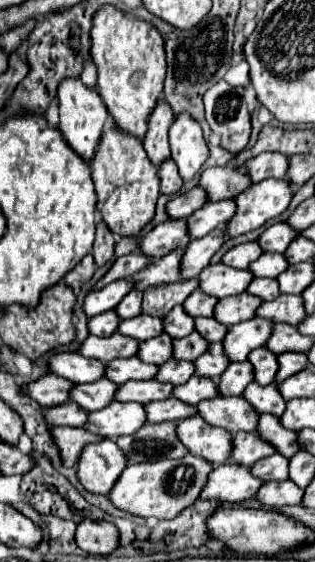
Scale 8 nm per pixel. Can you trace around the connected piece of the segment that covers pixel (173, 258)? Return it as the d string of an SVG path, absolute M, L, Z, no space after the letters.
M181 249L171 251L159 261L151 261L145 269L141 269L137 275L131 277L133 287L139 291L145 291L151 285L159 283L173 283L179 281L179 259L183 257Z

